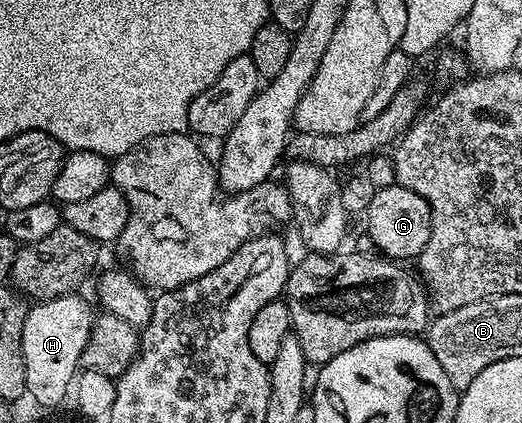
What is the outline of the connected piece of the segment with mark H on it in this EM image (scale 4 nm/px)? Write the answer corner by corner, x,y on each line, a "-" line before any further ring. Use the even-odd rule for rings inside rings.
69,295
33,304
22,327
22,359
26,367
26,391
40,405
60,405
66,389
81,368
82,351
90,339
94,312
80,295

